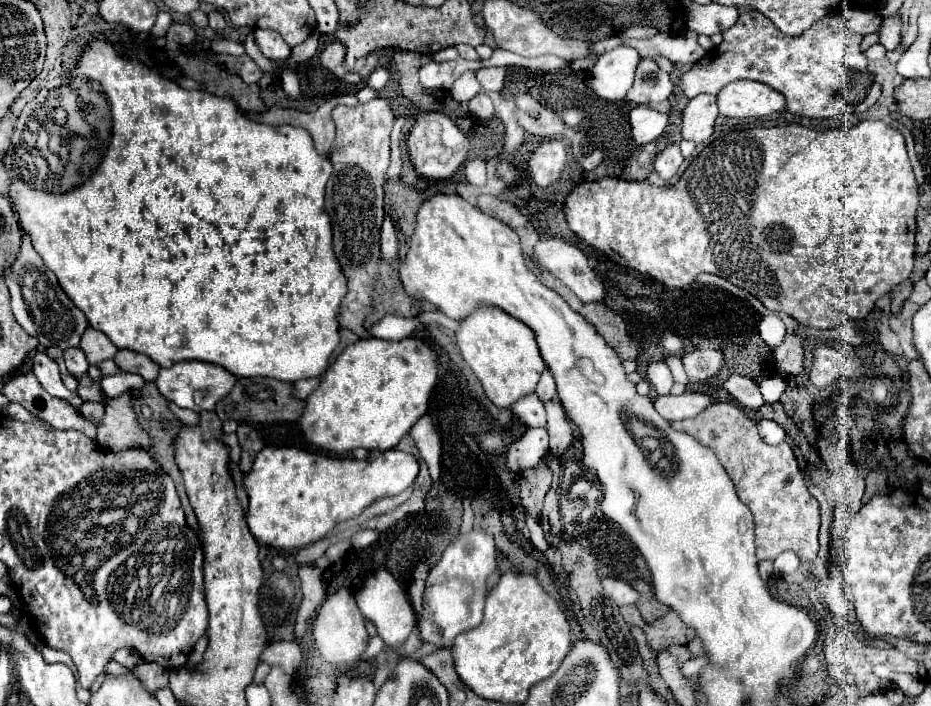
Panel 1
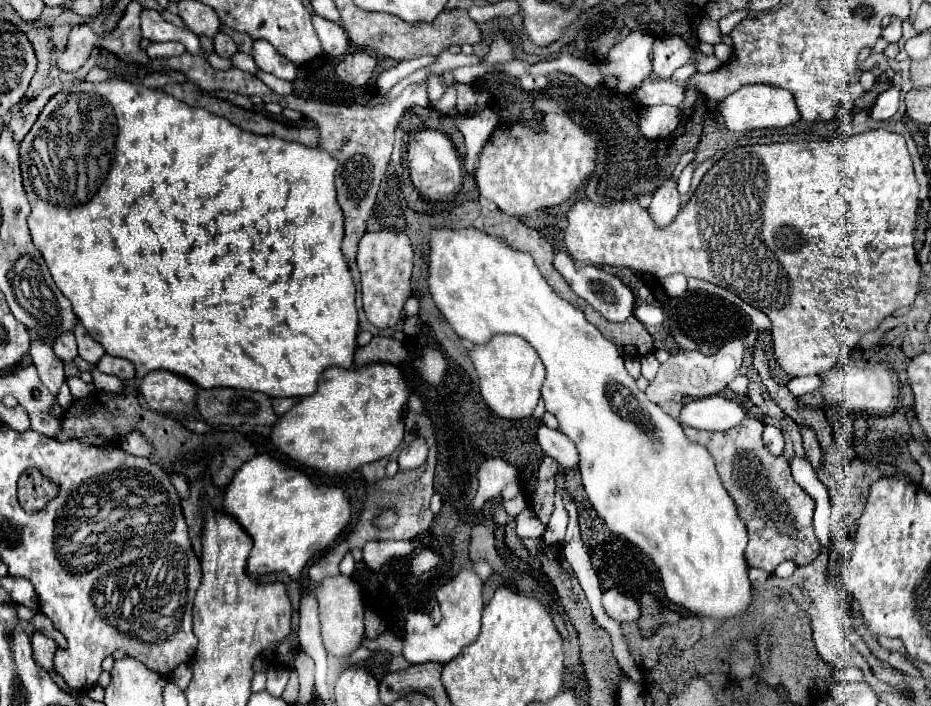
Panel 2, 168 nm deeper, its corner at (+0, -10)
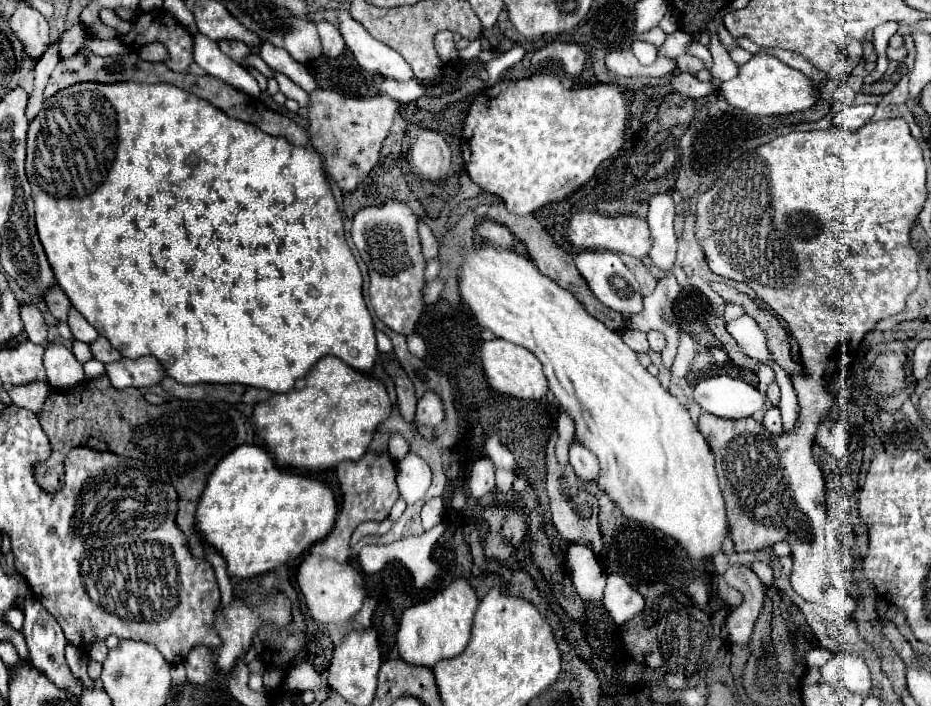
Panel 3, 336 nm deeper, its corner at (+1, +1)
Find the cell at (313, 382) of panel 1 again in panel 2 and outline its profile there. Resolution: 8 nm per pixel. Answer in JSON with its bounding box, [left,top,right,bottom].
[272,398,298,416]

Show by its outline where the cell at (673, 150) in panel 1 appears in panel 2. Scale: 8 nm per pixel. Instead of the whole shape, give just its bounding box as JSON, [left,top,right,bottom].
[648,180,680,228]

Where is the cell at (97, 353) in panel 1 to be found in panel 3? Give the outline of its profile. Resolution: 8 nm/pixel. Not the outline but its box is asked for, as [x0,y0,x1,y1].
[69,307,99,345]

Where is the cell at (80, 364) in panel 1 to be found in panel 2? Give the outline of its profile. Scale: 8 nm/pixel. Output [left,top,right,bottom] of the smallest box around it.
[54,332,78,362]

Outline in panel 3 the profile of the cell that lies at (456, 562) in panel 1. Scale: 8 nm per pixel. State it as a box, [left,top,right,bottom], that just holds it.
[397,577,479,667]

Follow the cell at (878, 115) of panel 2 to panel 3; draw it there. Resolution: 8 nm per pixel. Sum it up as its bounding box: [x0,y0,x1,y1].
[833,105,877,131]

